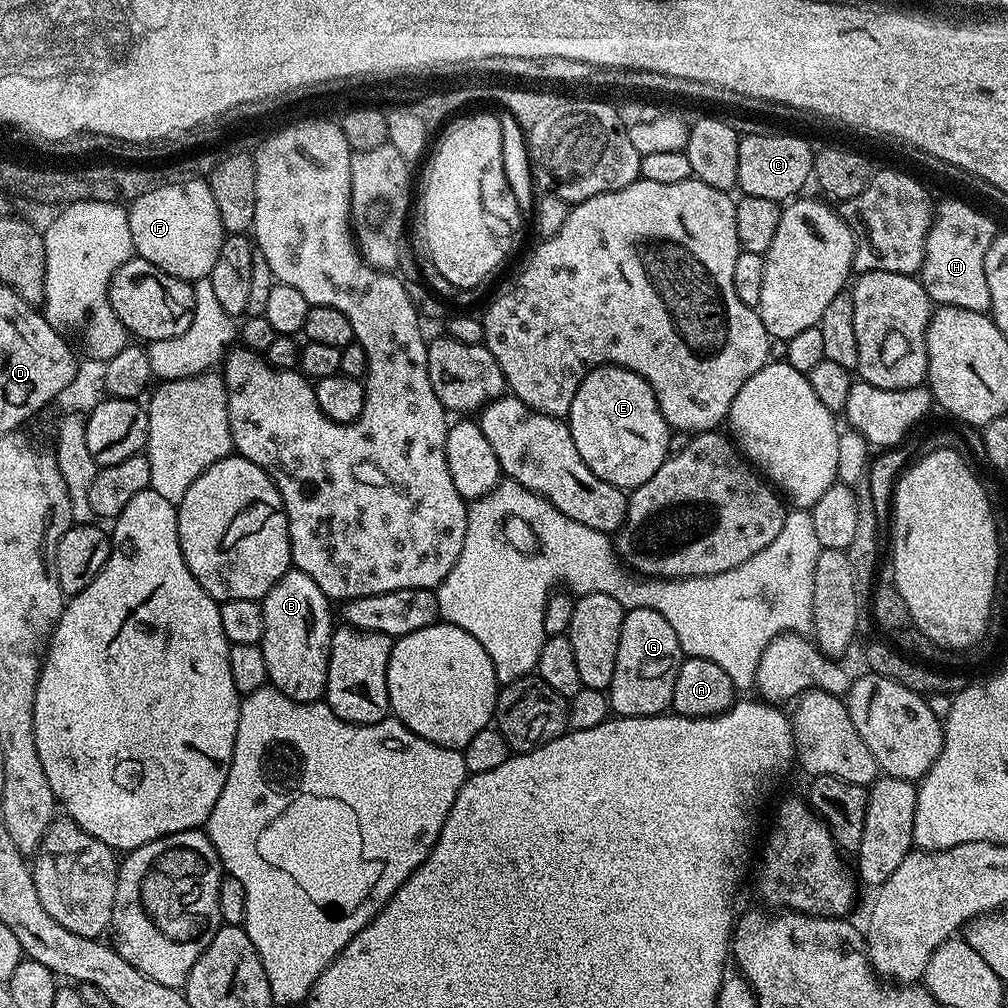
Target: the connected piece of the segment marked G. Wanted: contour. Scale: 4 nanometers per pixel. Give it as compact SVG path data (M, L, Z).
M630 608L624 613L618 642L618 662L610 689L610 708L616 716L659 716L669 711L676 671L682 653L678 634L653 608Z

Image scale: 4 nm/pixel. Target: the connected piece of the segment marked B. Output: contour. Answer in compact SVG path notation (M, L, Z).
M289 570L267 592L260 605L264 637L261 638L259 646L262 658L266 658L268 684L286 694L286 698L290 698L296 704L314 704L323 701L328 690L328 655L334 631L332 612L328 607L330 601L322 594L322 590L318 590L318 582L314 582L314 578L310 578L305 572L295 570Z

